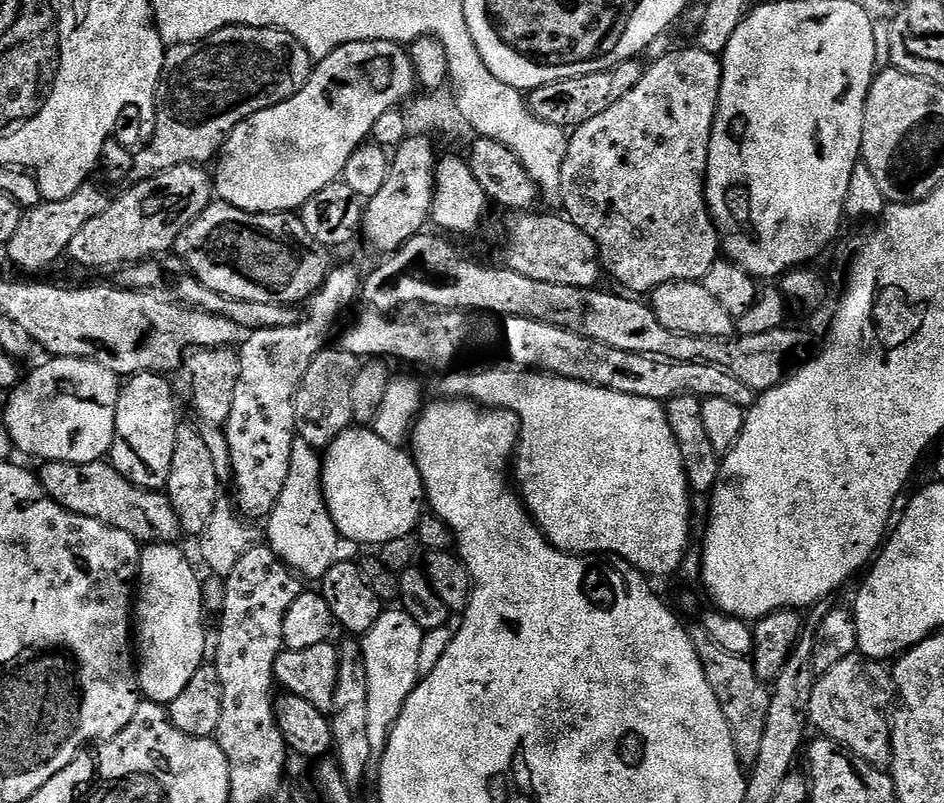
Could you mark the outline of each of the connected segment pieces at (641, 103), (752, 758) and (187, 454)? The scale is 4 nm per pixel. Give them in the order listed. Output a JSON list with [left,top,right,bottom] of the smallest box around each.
[[560,46,724,294],[691,626,772,766],[166,427,222,538]]

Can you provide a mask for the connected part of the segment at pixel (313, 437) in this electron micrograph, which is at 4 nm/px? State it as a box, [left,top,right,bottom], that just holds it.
[296,346,361,449]

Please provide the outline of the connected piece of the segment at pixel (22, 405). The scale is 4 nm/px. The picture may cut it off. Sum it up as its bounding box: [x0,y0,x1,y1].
[2,356,121,464]

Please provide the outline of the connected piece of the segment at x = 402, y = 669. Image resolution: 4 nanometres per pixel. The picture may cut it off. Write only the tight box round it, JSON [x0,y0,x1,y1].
[360,609,424,769]

